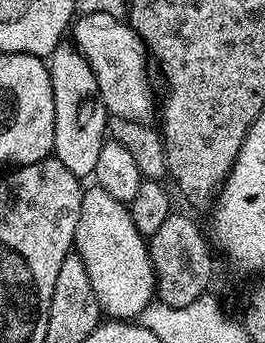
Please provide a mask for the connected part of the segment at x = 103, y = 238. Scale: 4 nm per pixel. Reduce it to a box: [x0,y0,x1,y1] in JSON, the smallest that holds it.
[74,186,155,322]

